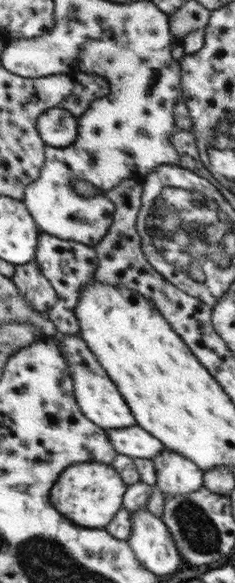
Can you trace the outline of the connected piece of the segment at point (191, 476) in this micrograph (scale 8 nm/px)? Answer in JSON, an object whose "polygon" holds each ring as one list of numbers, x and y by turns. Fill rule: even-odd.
{"polygon":[[165,449,152,461,158,472,155,486,166,498,193,493,204,486,204,471,181,454]]}

